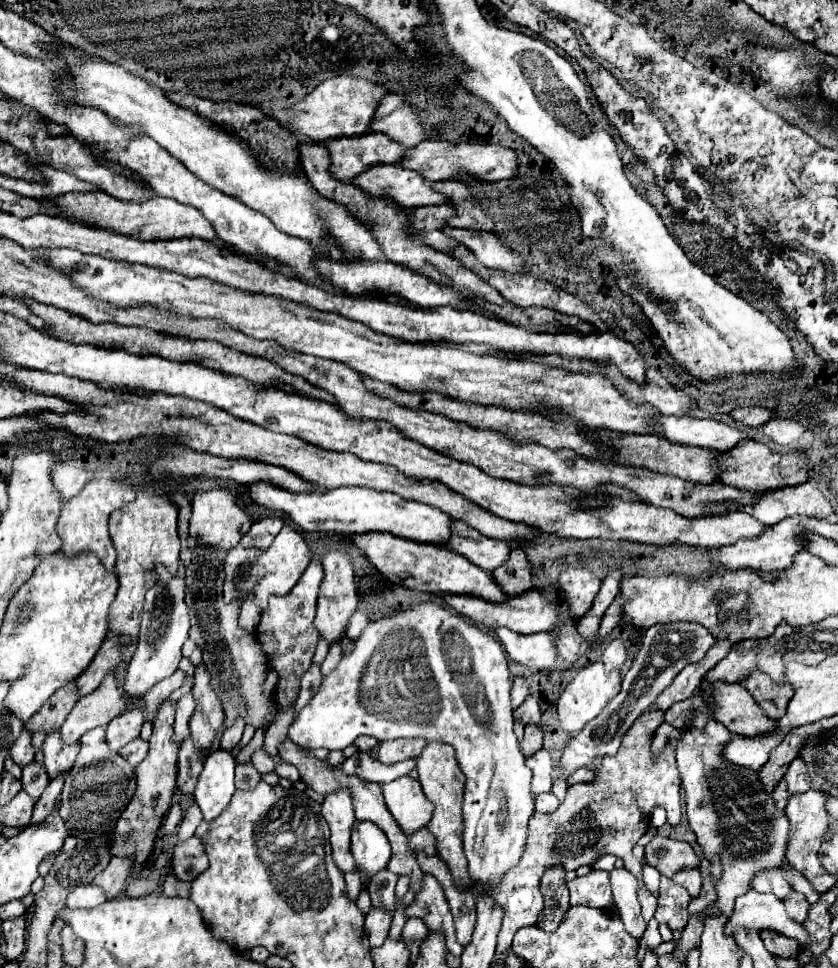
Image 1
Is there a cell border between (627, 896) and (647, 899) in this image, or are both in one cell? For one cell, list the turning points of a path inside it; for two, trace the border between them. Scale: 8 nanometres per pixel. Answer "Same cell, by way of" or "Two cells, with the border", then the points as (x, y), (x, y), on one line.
Two cells, with the border (641, 884), (640, 890), (638, 891), (638, 899), (641, 905), (641, 914), (643, 915), (643, 918), (646, 921), (648, 921)

